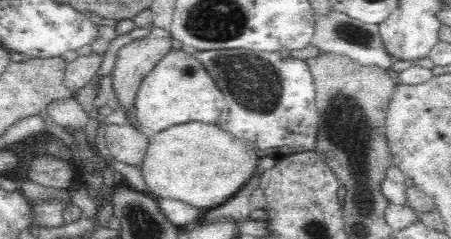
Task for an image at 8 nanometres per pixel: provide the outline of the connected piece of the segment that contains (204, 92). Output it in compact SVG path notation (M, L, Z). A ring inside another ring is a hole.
M170 49L142 79L133 105L140 128L151 136L194 120L216 124L218 114L225 107L225 97L196 55L182 49Z

